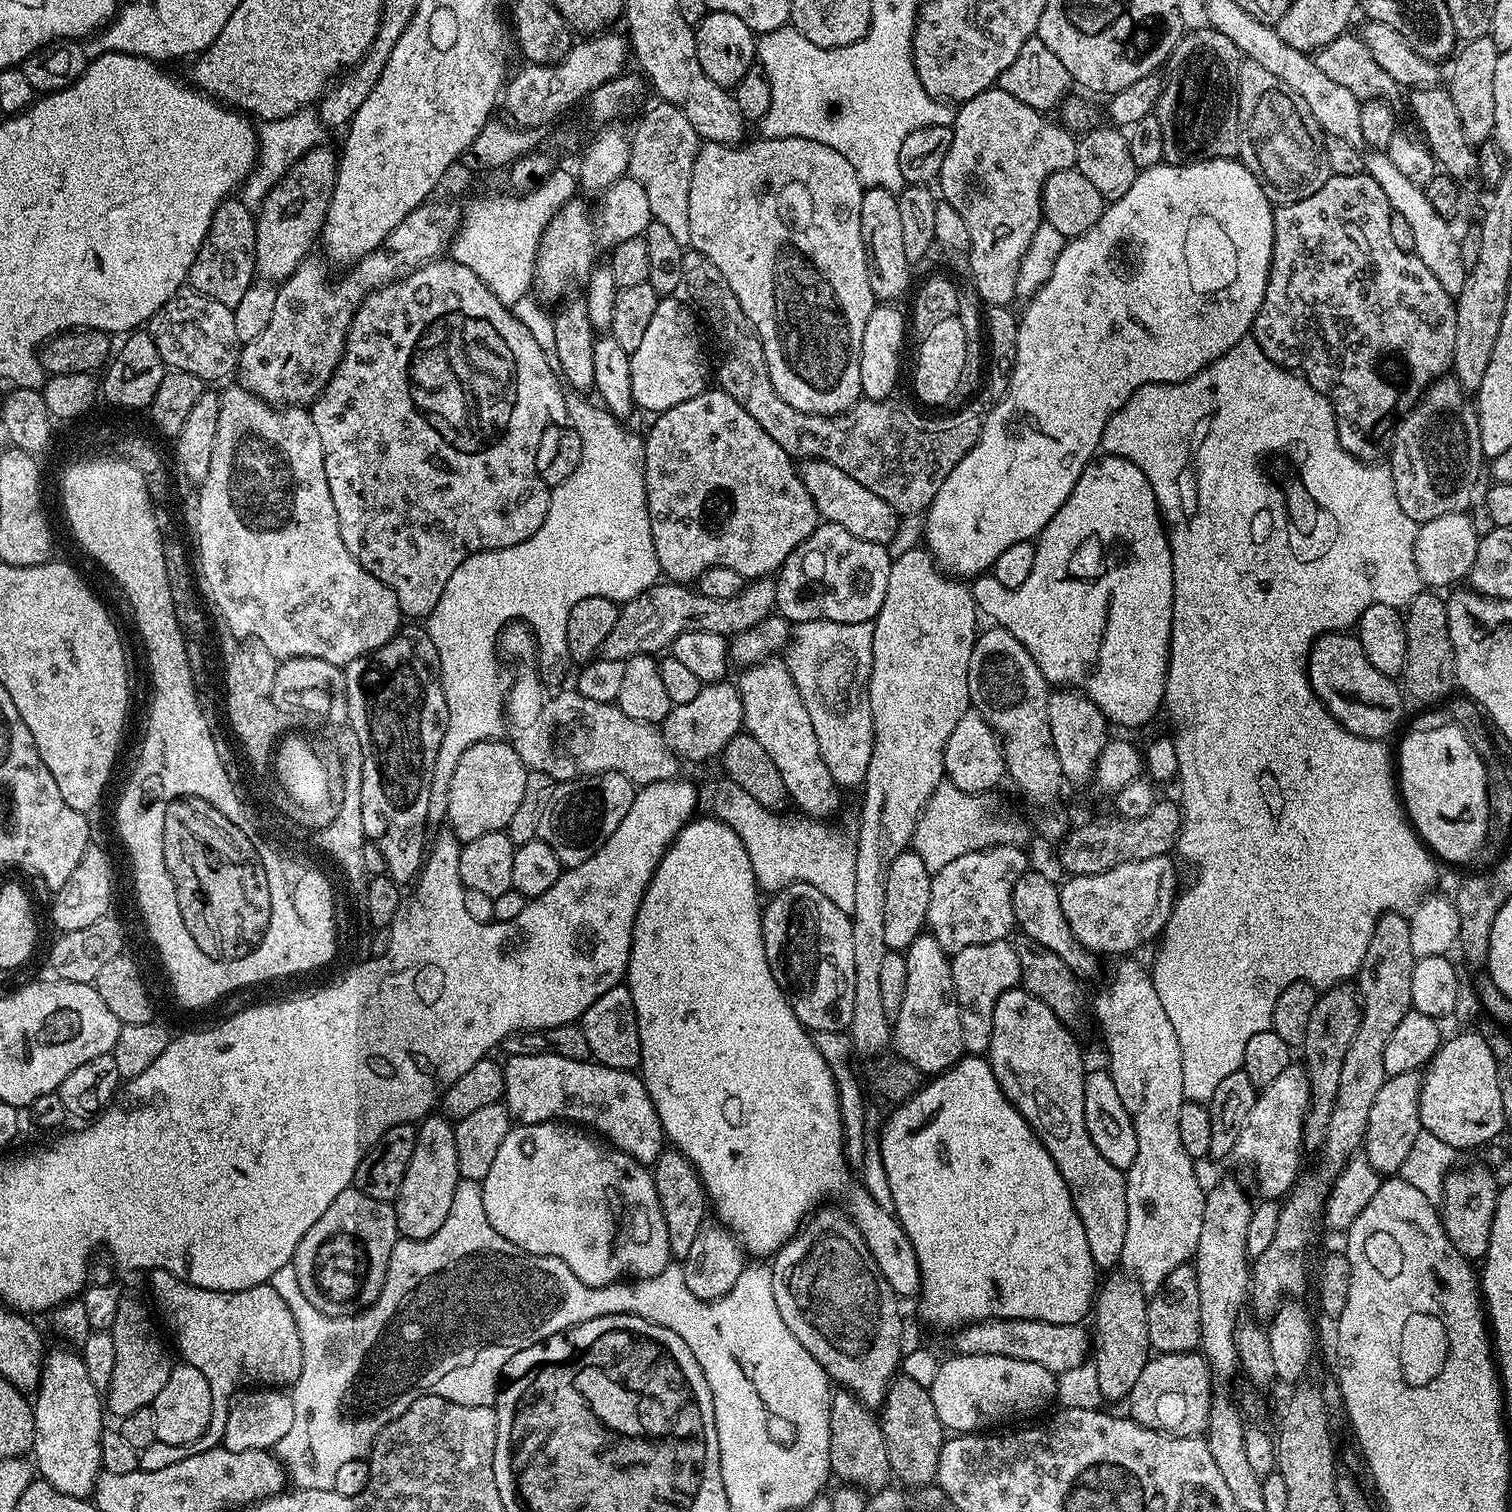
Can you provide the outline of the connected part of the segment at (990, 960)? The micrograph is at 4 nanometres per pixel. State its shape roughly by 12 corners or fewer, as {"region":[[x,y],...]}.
{"region":[[1008,940],[951,957],[968,1054],[987,1053],[994,1002],[1021,983]]}

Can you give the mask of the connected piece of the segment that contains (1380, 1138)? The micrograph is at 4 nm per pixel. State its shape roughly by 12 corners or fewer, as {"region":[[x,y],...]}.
{"region":[[1420,1072],[1389,1076],[1362,1156],[1399,1173],[1421,1132]]}

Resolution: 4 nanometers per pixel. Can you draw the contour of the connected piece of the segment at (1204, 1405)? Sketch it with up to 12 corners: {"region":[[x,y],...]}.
{"region":[[1199,1351],[1149,1359],[1126,1399],[1135,1424],[1203,1437],[1214,1373]]}

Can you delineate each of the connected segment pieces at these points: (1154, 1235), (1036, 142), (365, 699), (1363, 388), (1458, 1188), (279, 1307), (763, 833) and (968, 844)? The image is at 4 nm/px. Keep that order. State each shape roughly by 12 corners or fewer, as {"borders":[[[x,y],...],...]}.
{"borders":[[[1136,958],[1096,996],[1130,1114],[1123,1271],[1195,1257],[1206,1188],[1178,1134],[1182,1050]],[[997,86],[963,101],[938,192],[988,306],[1017,299],[1077,137]],[[423,627],[346,665],[362,826],[387,875],[426,860],[448,711]],[[1367,174],[1272,213],[1251,337],[1380,436],[1449,371],[1456,306]],[[1452,1170],[1442,1219],[1468,1260],[1487,1257],[1498,1183]],[[161,1268],[151,1303],[202,1370],[202,1438],[155,1440],[139,1471],[217,1447],[239,1384],[292,1386],[302,1342],[272,1288],[215,1292]],[[727,778],[711,815],[742,838],[757,885],[809,884],[854,910],[855,843],[780,814]],[[942,782],[910,848],[935,874],[962,854],[1020,846],[992,794]]]}

